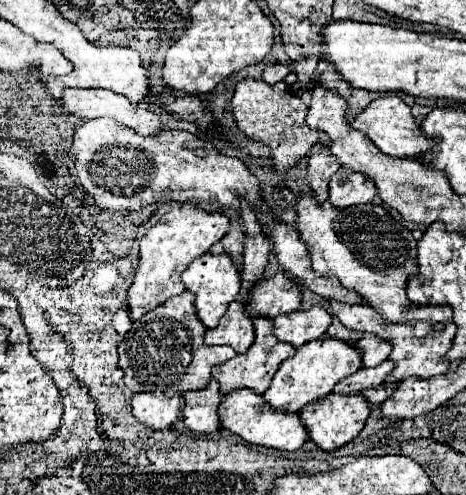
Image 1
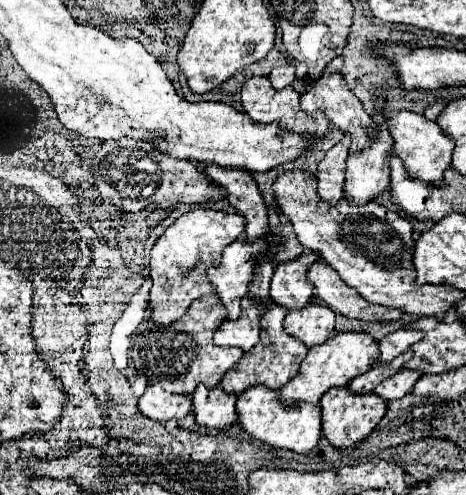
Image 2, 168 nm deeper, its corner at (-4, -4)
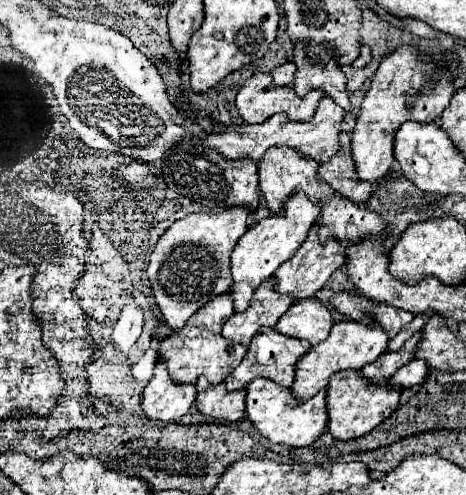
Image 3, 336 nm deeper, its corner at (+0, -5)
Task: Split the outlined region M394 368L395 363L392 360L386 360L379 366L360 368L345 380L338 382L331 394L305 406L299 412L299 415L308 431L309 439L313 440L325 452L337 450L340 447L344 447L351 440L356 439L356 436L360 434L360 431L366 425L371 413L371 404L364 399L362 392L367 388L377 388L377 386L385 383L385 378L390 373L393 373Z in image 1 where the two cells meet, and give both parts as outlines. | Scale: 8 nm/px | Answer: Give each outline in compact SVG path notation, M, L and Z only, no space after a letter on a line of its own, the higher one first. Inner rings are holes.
M386 360L379 366L360 368L360 370L354 372L345 380L338 382L333 391L335 394L350 395L362 393L367 388L377 388L377 386L385 383L385 378L390 373L393 373L394 368L395 363L392 360Z
M333 391L328 396L305 406L299 415L308 431L309 439L325 452L332 452L356 439L366 425L370 413L371 404L364 399L362 393L343 395L335 394Z

